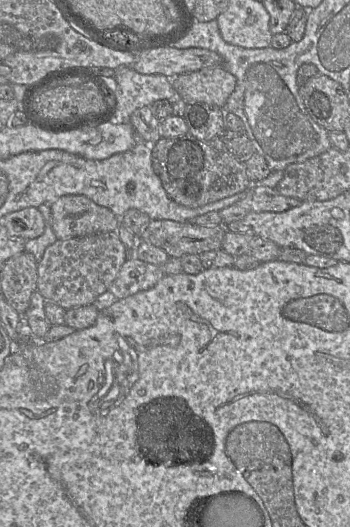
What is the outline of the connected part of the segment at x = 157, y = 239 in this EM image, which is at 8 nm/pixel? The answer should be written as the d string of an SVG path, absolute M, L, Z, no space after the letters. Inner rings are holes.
M151 220L138 239L164 250L169 257L181 258L222 249L226 232L224 225L206 227L192 222Z

